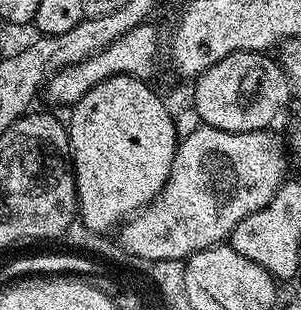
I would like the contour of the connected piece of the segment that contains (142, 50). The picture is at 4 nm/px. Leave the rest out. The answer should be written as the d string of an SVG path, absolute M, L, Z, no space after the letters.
M145 21L139 23L134 29L130 29L130 33L118 37L118 41L106 45L106 49L86 57L86 61L78 61L66 69L55 72L52 78L44 84L42 95L43 98L44 96L48 98L50 102L57 103L58 106L68 109L76 104L86 93L90 93L90 89L94 89L94 85L106 81L110 77L129 75L135 79L148 81L151 80L151 75L159 67L160 35L156 32L156 27L152 24L152 21Z

